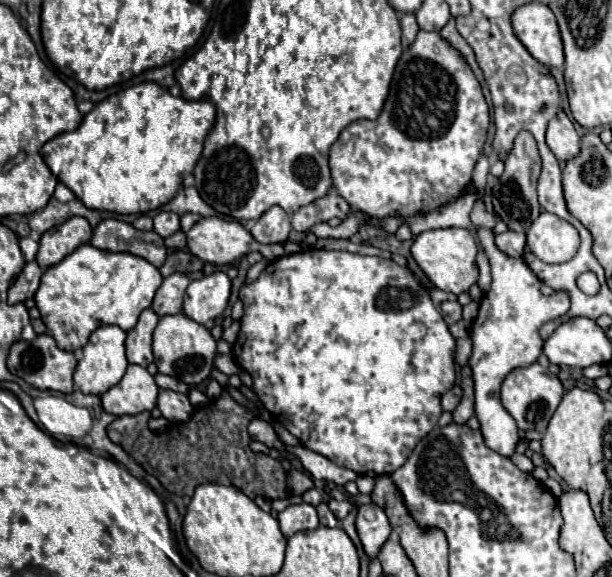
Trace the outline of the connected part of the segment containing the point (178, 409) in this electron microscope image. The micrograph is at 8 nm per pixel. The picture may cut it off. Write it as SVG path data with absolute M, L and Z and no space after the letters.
M169 389L159 391L157 407L163 413L163 417L169 421L187 421L187 419L191 419L191 411L193 411L187 395L169 391Z

